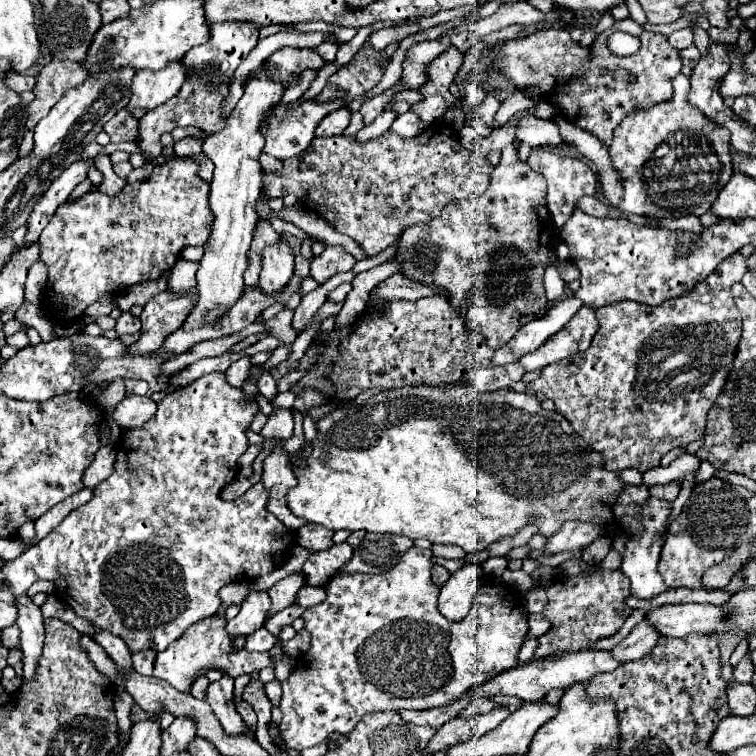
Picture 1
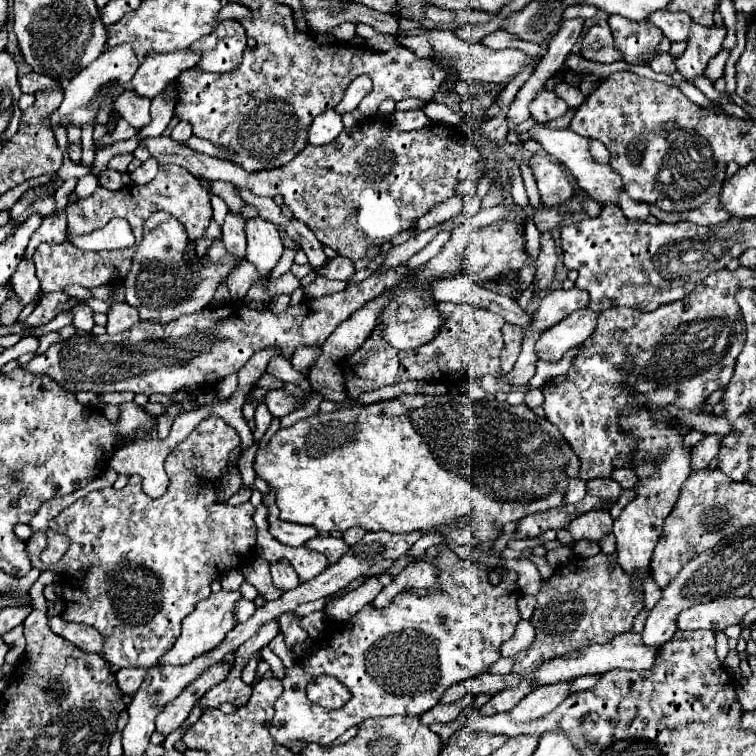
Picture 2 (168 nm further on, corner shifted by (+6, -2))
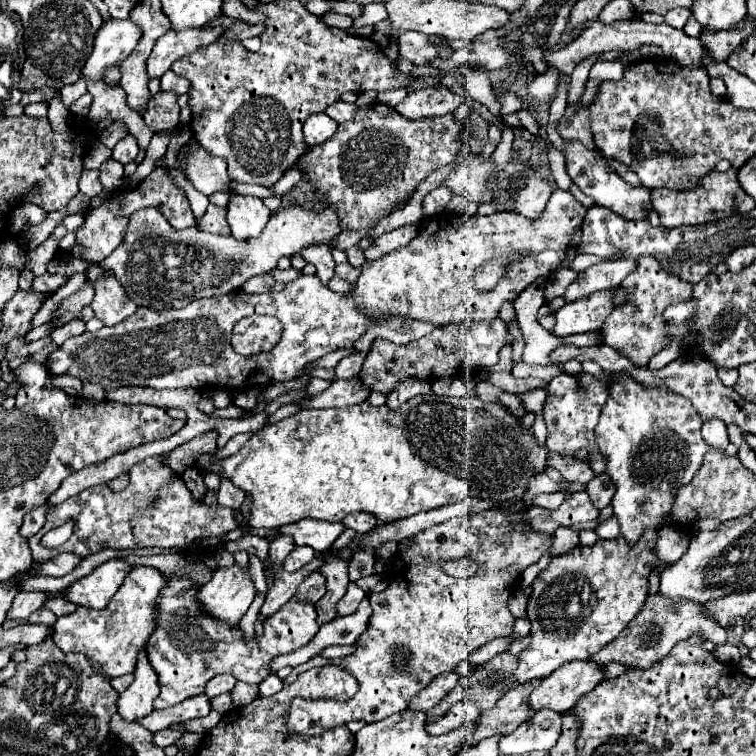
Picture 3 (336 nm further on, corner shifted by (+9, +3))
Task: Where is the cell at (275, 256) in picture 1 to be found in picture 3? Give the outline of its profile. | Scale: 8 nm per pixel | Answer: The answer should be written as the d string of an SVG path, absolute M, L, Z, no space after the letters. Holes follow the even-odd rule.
M249 195L231 197L227 207L227 221L231 233L241 241L259 237L269 221L269 215L271 211L263 205L263 201Z

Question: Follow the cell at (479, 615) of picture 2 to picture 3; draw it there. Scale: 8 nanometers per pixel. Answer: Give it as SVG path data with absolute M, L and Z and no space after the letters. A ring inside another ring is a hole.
M489 509L455 517L453 521L445 521L415 535L411 539L413 545L405 551L405 577L393 581L383 593L371 593L373 615L367 631L357 639L355 651L345 659L333 661L316 655L307 663L293 667L293 673L285 679L285 685L291 685L297 675L309 667L335 663L357 677L357 695L347 701L307 701L295 697L287 709L287 729L313 737L349 721L383 721L407 709L409 701L437 675L453 671L487 641L509 635L515 621L507 607L511 589L521 571L539 561L551 547L551 535L539 535L521 523L509 529L511 519L513 515L505 515L505 509ZM463 555L475 559L475 575L467 579L447 577L439 563Z

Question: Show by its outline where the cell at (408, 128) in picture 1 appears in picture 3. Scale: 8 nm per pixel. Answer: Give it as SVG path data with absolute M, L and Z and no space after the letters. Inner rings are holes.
M421 87L415 91L409 91L409 95L395 107L397 113L401 113L407 119L425 119L425 117L443 117L445 113L453 113L461 105L461 97L439 87Z

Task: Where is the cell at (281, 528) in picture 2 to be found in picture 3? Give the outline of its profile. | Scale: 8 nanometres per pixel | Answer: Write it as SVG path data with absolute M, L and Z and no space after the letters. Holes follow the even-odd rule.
M305 519L305 521L293 523L293 525L283 525L277 531L293 537L295 545L309 545L317 553L321 553L321 551L329 549L335 543L335 539L341 535L343 529L345 529L343 523Z

